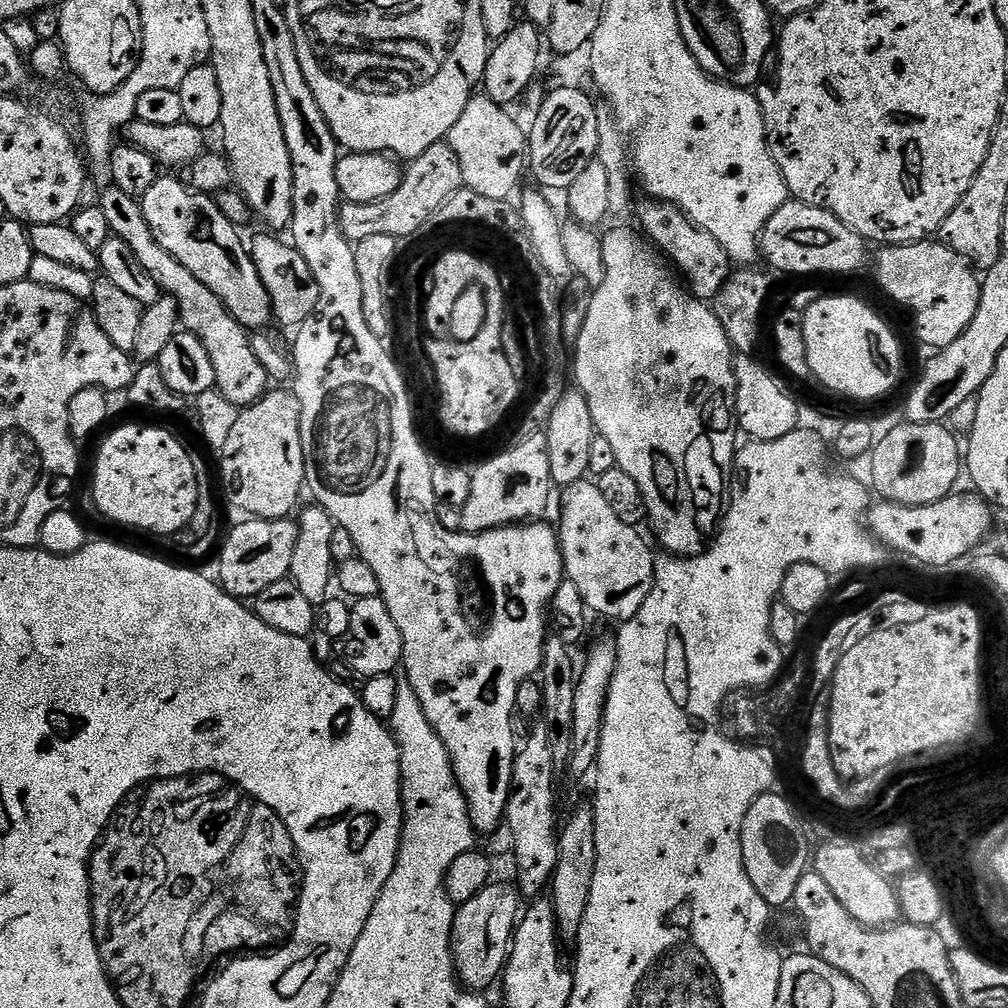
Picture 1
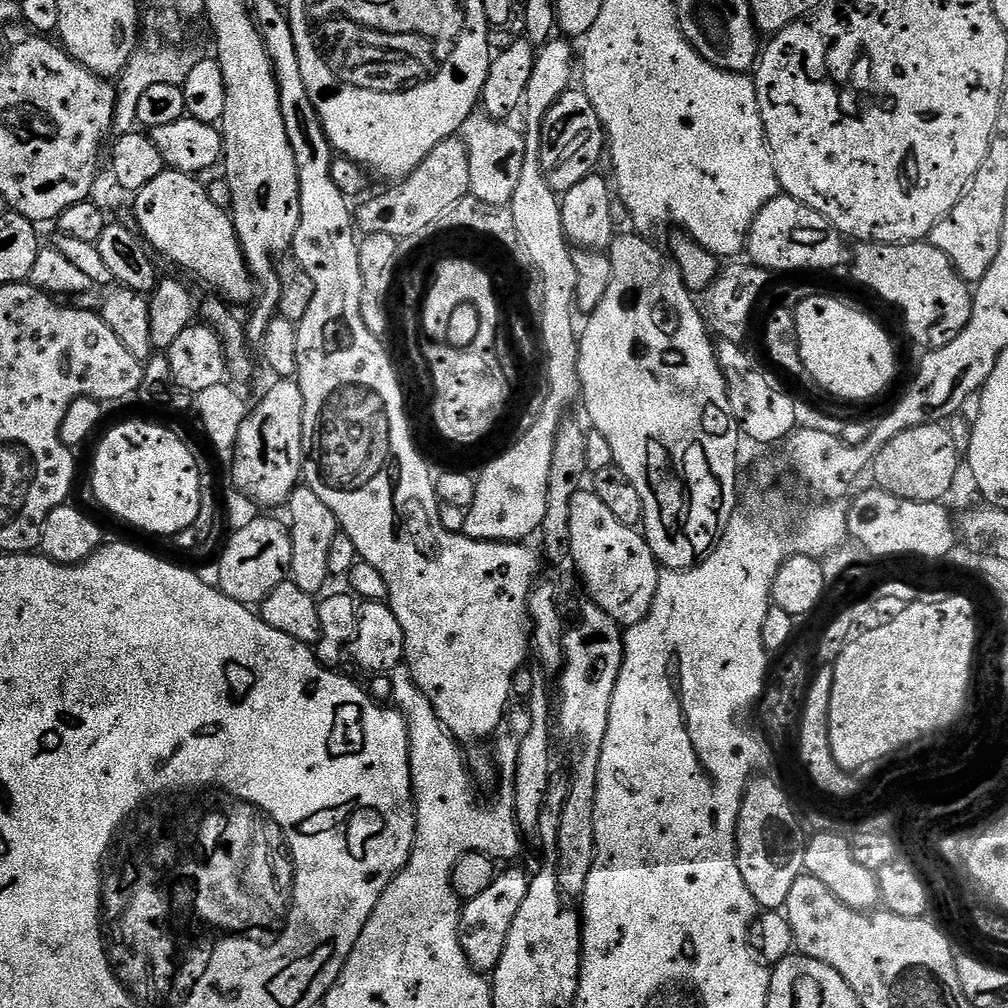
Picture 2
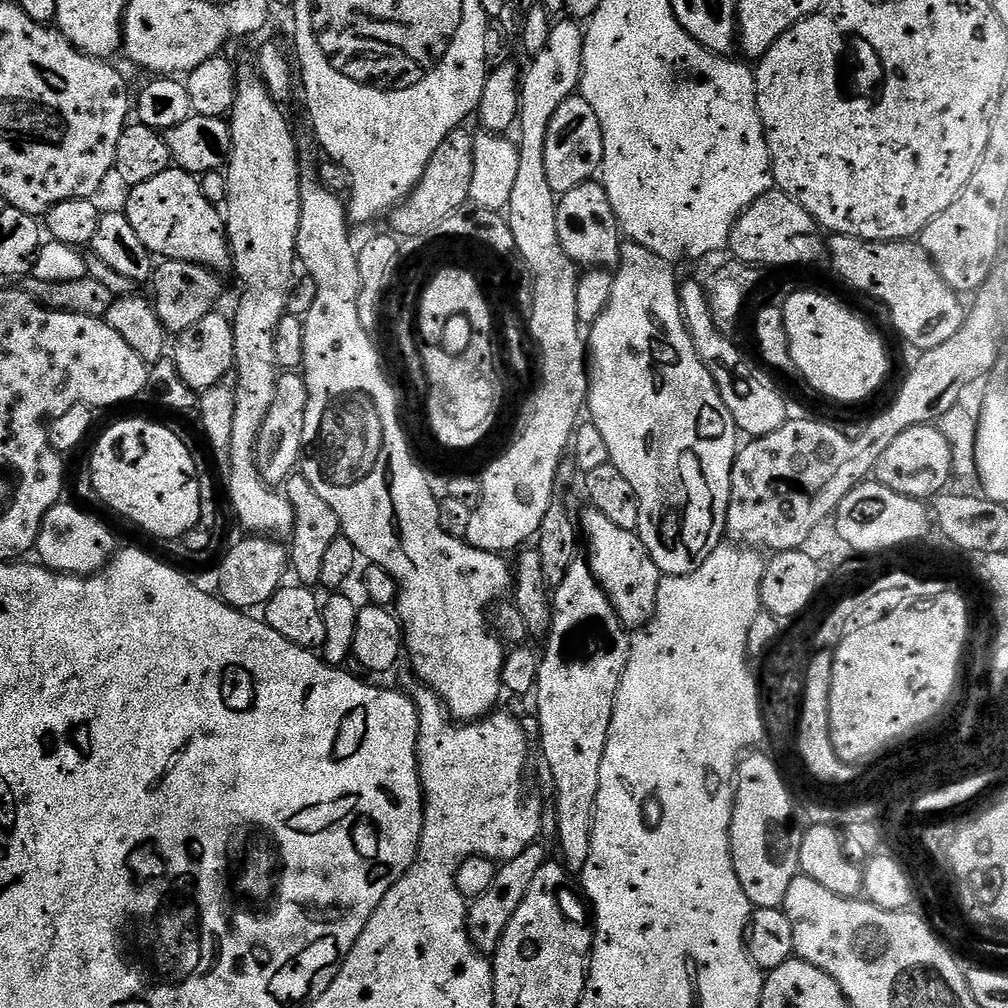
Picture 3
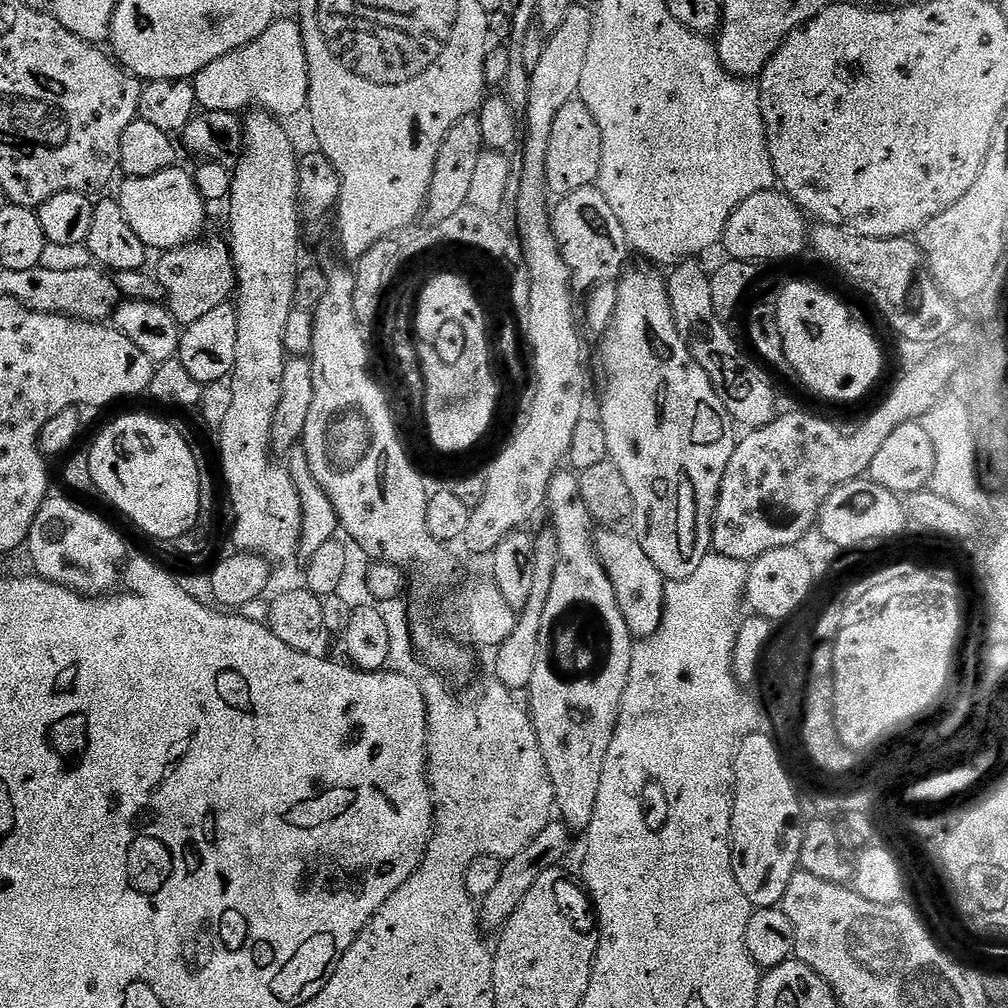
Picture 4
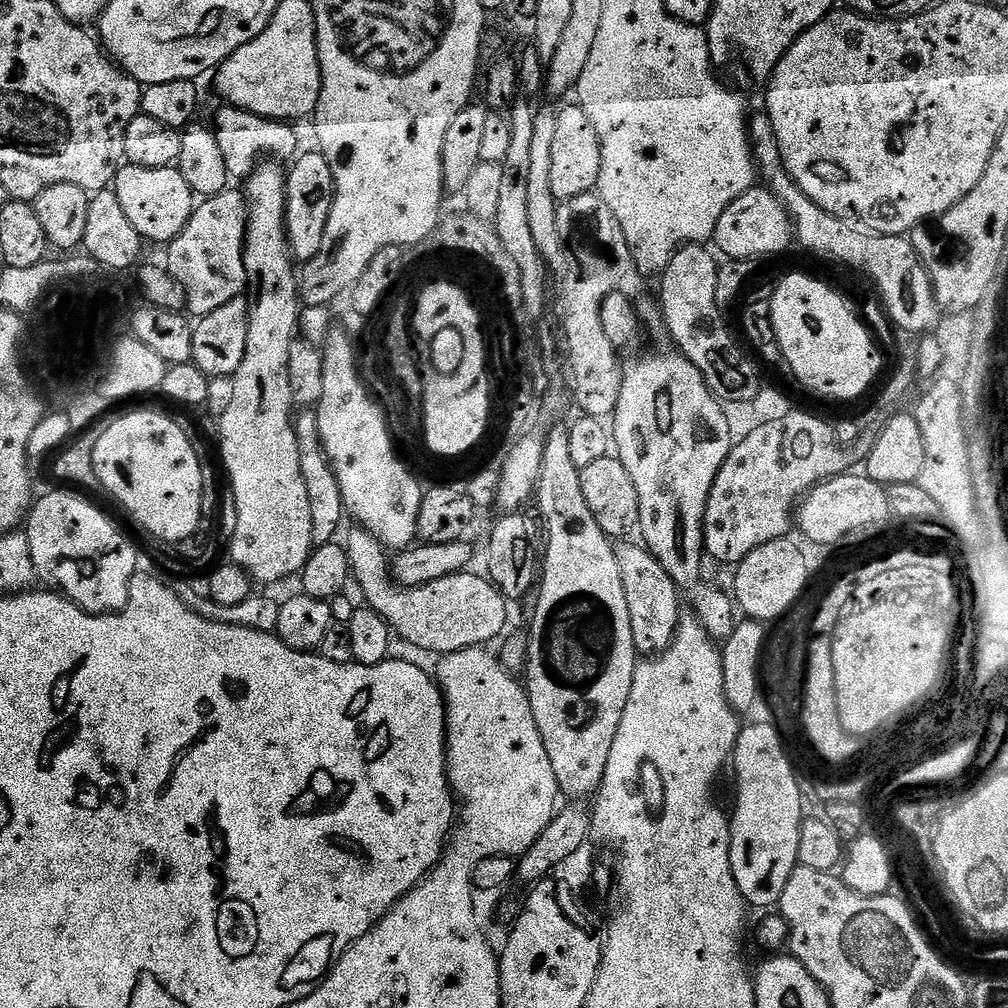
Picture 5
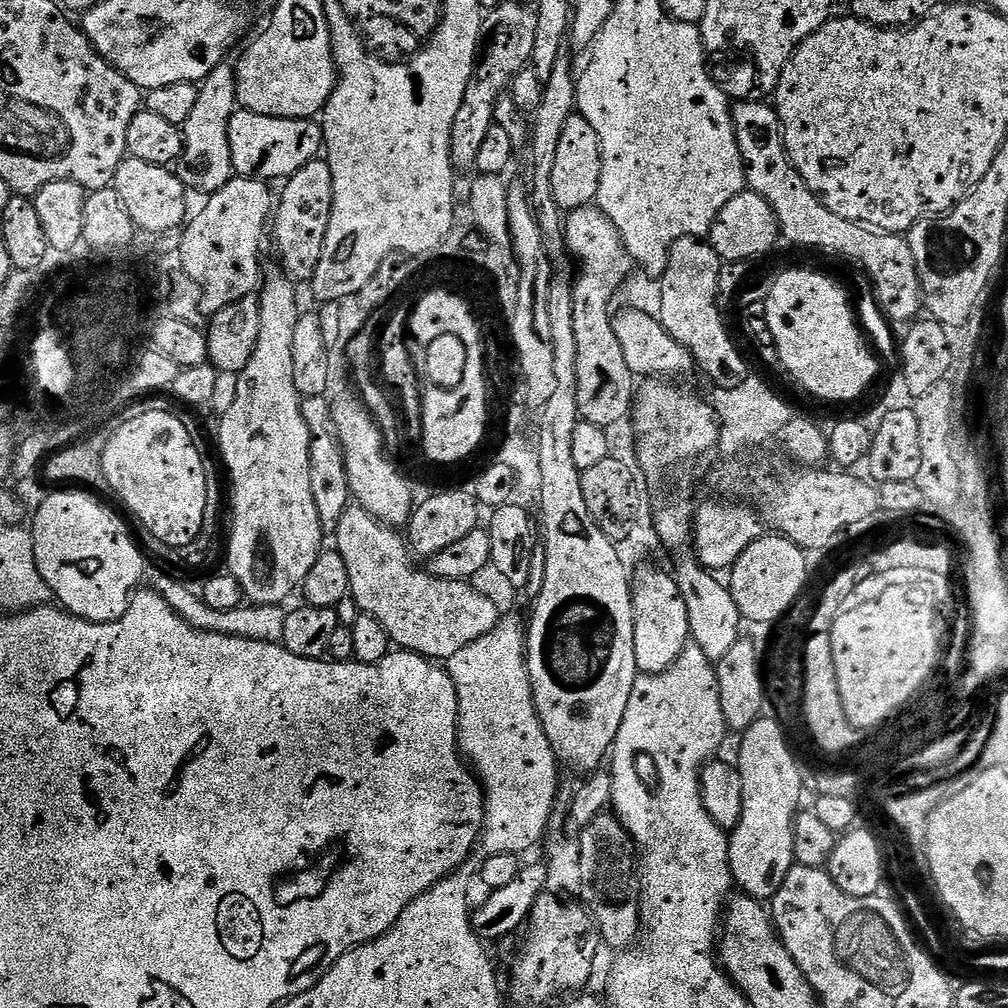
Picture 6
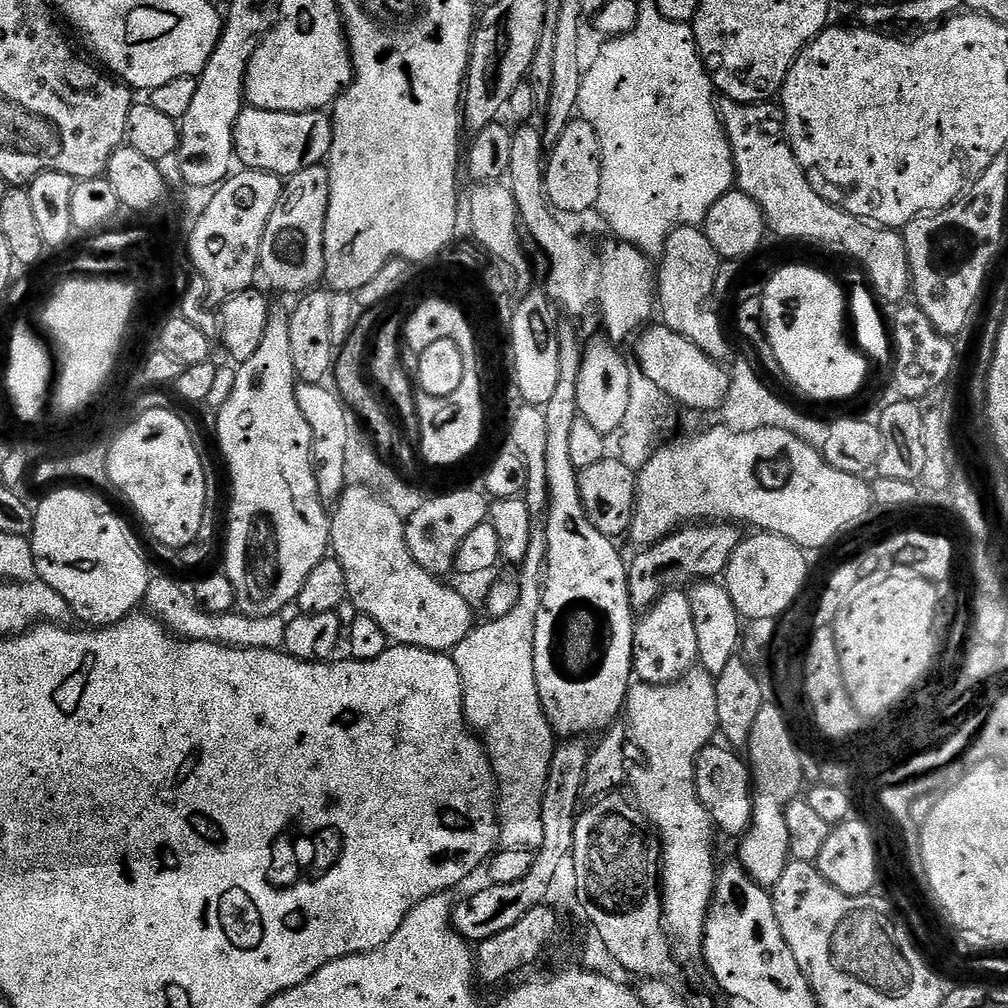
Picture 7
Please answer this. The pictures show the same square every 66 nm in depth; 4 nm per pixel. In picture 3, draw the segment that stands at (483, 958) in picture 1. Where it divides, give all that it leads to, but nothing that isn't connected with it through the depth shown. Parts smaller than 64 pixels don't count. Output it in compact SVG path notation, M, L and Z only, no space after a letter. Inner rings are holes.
M534 843L526 850L522 850L518 858L503 861L496 869L496 877L490 890L486 890L486 894L471 901L468 909L468 933L476 951L485 954L495 953L496 947L502 942L502 934L514 910L522 906L522 898L526 898L526 890L530 890L530 886L534 883L534 874L538 874L538 870L550 859L550 852L547 852L542 844Z

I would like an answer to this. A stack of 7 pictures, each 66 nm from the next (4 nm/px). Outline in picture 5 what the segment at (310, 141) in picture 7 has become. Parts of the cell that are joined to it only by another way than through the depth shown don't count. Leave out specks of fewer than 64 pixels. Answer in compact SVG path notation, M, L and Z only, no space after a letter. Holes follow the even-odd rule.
M220 106L216 112L216 126L214 133L218 146L221 147L225 161L228 163L228 175L233 181L247 181L261 163L262 158L275 158L284 162L295 157L298 152L296 148L296 132L291 123L282 120L265 120L262 116L256 116L241 108L231 106ZM277 156L277 157L276 157ZM288 156L288 157L287 157Z

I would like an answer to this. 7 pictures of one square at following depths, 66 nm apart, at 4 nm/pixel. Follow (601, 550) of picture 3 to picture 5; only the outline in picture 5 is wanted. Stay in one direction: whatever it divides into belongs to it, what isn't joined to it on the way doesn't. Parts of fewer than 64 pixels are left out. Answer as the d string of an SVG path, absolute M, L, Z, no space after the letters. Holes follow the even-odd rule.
M624 542L616 548L618 566L622 570L622 586L626 590L626 606L630 606L630 618L634 630L634 646L640 654L659 654L672 645L676 630L680 626L681 589L662 570L662 566L652 557L651 552L639 543Z

